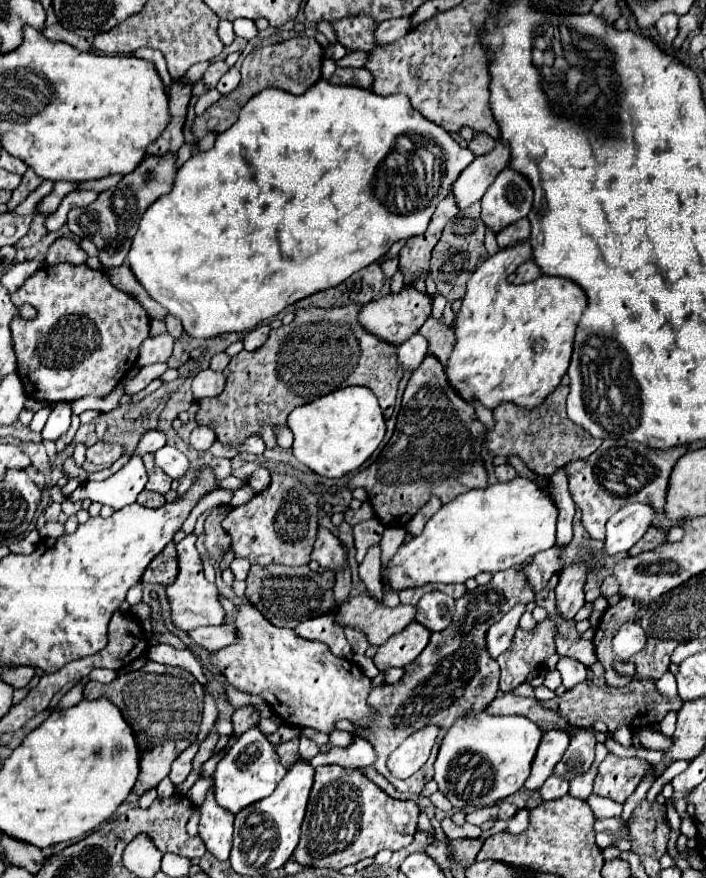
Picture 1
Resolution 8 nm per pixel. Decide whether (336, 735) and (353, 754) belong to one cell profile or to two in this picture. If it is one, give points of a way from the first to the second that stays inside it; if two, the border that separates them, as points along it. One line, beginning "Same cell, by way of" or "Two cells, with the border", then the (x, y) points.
Two cells, with the border (321, 752), (328, 753), (328, 751), (330, 751), (332, 747), (347, 747), (351, 743), (351, 740), (355, 737)

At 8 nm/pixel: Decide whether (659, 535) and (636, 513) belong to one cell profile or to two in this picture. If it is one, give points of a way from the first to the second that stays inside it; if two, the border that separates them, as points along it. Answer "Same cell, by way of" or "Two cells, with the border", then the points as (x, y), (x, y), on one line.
Two cells, with the border (626, 554), (640, 539), (642, 539), (644, 533), (646, 533), (646, 531), (648, 531), (648, 529), (651, 527)

